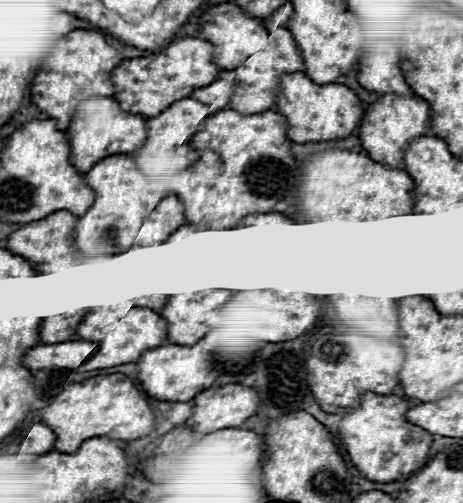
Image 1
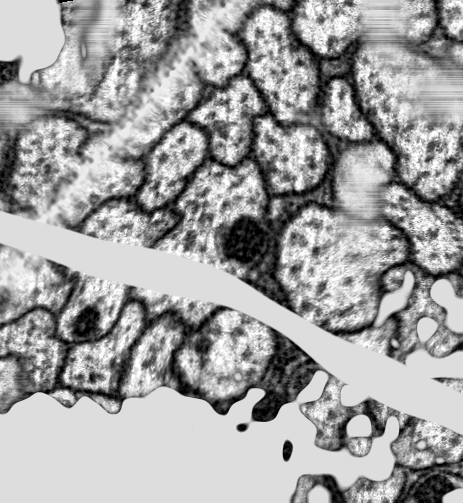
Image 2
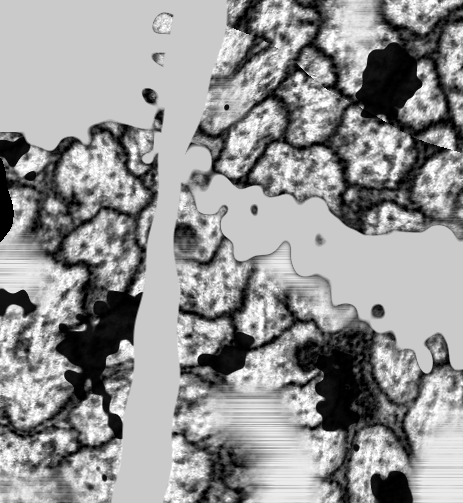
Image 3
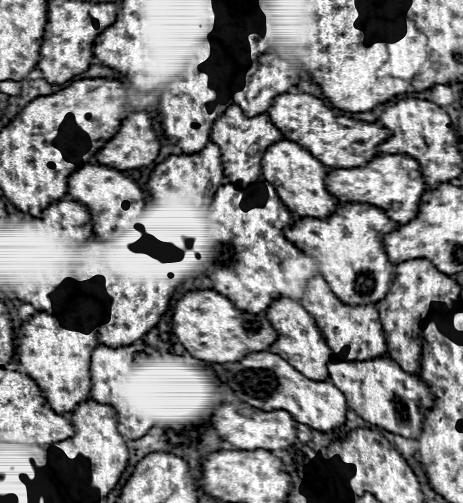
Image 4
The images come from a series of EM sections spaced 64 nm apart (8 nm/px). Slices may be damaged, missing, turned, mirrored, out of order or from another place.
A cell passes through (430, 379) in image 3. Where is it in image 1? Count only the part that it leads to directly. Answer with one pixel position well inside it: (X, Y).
(384, 446)

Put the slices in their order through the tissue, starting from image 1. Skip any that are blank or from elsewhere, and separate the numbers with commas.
1, 2, 4, 3

